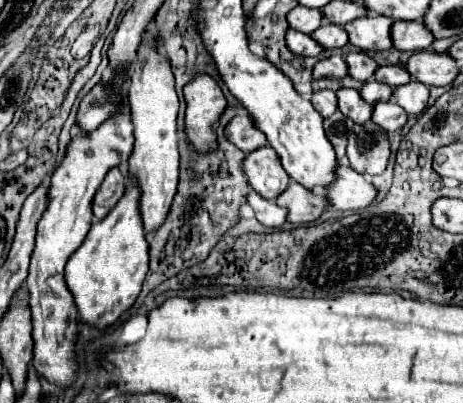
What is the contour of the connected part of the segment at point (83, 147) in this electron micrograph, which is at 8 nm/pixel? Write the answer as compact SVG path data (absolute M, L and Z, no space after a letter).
M121 104L119 113L105 121L97 131L73 131L71 145L59 169L51 175L49 207L37 225L37 243L31 255L27 287L31 293L33 313L33 365L41 377L55 385L69 385L75 381L77 365L73 361L73 345L77 337L77 305L67 289L63 269L75 249L83 243L91 227L91 201L111 167L123 167L133 151L133 123L129 117L129 104Z

